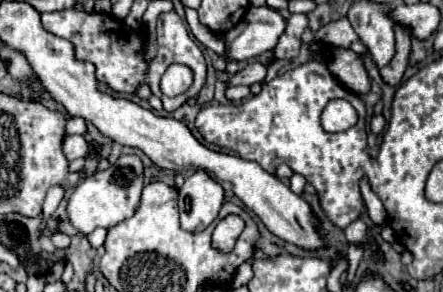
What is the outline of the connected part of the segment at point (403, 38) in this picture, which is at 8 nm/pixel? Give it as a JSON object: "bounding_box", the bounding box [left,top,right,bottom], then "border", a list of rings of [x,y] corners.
{"bounding_box":[380,27,412,85],"border":[[[396,27],[396,55],[386,67],[380,69],[384,83],[398,85],[402,81],[402,75],[404,75],[408,61],[410,61],[410,53],[412,53],[412,45],[410,45],[408,31],[402,27]]]}

